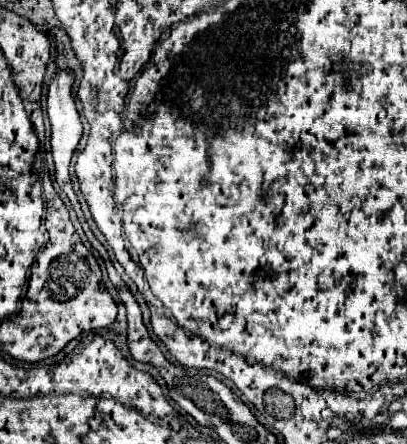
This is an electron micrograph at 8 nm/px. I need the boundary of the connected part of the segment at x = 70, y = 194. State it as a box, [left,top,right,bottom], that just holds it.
[47,68,127,292]

